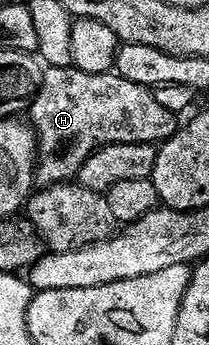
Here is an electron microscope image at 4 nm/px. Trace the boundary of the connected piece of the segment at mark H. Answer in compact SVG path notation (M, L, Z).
M72 67L44 70L41 90L31 102L33 118L31 124L39 138L39 164L35 169L38 186L63 185L72 182L80 174L82 163L107 145L147 145L164 143L174 137L179 128L178 114L172 113L159 103L156 92L150 86L131 83L118 77L116 72L91 75Z

